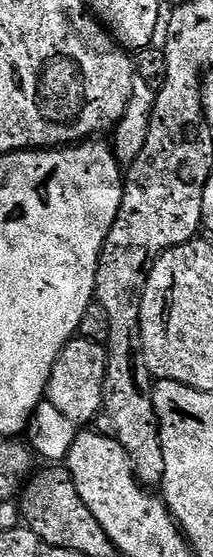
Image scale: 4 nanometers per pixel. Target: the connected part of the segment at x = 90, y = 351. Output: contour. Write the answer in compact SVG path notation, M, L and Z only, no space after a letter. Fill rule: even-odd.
M75 338L67 342L52 366L45 399L77 426L94 422L106 402L106 350L97 340Z

